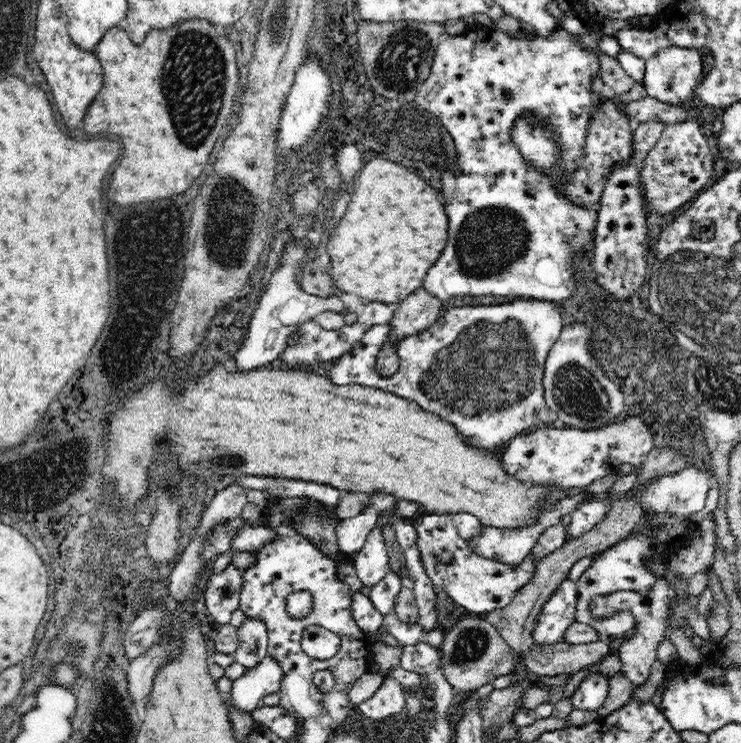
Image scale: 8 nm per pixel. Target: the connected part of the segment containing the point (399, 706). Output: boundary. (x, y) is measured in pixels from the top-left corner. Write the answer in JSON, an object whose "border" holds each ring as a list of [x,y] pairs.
{"border":[[[385,678],[384,684],[372,694],[372,698],[364,700],[355,708],[373,719],[390,719],[390,716],[398,716],[405,710],[404,693],[399,682],[391,678]]]}

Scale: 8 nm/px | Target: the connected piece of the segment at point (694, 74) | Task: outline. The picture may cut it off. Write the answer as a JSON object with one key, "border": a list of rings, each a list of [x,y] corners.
{"border":[[[670,46],[661,50],[653,58],[645,60],[645,75],[642,85],[647,96],[672,105],[691,106],[694,104],[693,90],[704,70],[702,55],[696,48],[677,48]]]}

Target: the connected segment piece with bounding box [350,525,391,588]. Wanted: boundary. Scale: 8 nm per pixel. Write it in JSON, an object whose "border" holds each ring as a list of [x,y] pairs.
{"border":[[[375,526],[368,534],[367,542],[362,546],[356,558],[350,560],[358,573],[358,578],[365,586],[377,585],[391,570],[382,527]]]}

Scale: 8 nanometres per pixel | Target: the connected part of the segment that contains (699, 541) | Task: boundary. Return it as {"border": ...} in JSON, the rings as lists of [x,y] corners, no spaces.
{"border":[[[708,513],[706,519],[698,525],[700,538],[694,538],[680,550],[674,550],[667,561],[665,579],[672,587],[672,578],[677,576],[682,580],[688,580],[696,572],[706,571],[714,562],[714,546],[716,545],[716,526],[714,515]]]}

